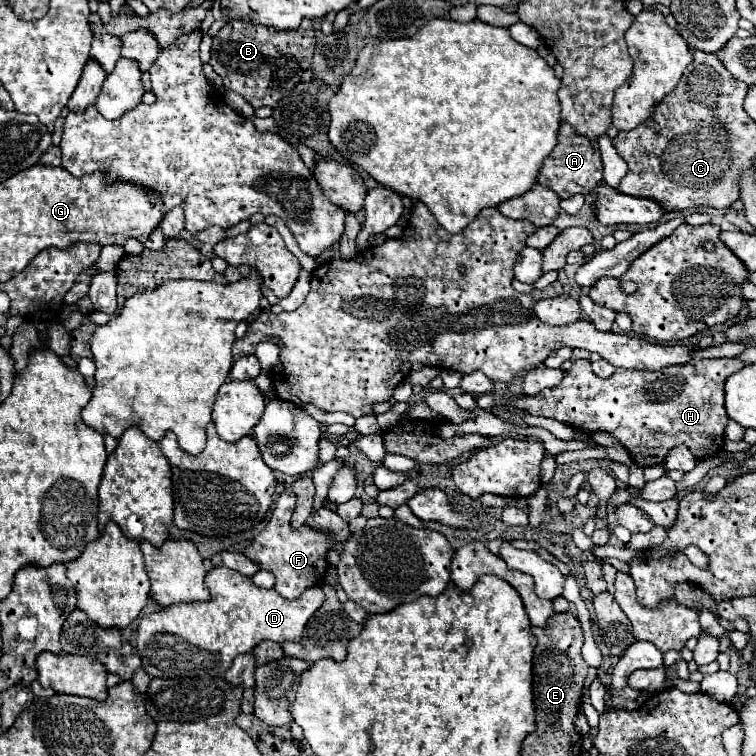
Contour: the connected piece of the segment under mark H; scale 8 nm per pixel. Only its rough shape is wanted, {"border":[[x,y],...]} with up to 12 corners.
{"border":[[695,360],[559,386],[499,408],[609,432],[641,468],[685,444],[717,456],[723,386],[745,364]]}

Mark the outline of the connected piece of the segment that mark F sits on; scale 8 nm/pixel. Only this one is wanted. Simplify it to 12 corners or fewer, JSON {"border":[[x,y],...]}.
{"border":[[295,494],[277,498],[245,550],[291,600],[321,582],[329,540],[293,530]]}

